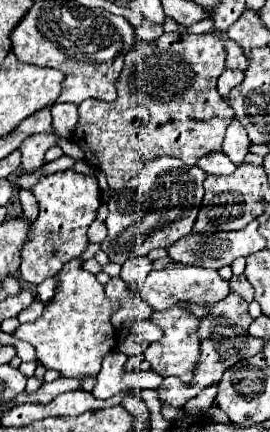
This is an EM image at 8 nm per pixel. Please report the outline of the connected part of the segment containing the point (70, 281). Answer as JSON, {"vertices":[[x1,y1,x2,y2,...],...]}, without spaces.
{"vertices":[[72,259,70,263,66,263,62,267,62,271,56,275,56,279,58,279,56,295,46,303,42,317,36,319,34,323,20,325,16,331,18,339,24,339,34,345,36,357,46,369,56,369,64,377,96,377,100,373,104,355,108,355,110,351,114,351,118,347,116,329,110,319,120,305,104,295,104,287,98,283,98,279,92,273,84,271,80,263,82,263,80,259]]}

